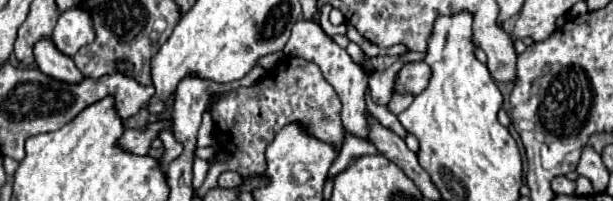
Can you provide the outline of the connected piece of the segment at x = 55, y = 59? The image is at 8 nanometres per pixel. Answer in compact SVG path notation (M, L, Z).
M39 41L35 45L35 63L45 75L57 81L65 81L71 85L77 85L83 81L83 75L75 67L73 59L65 57L51 41Z

